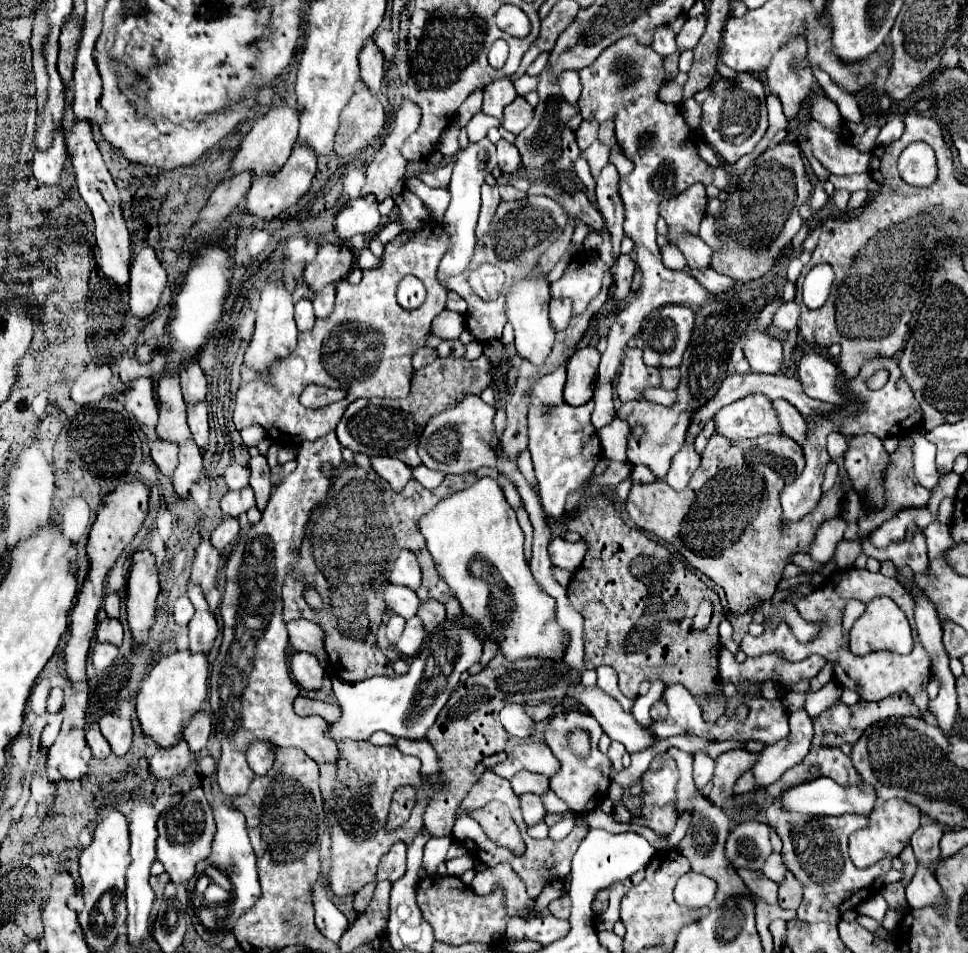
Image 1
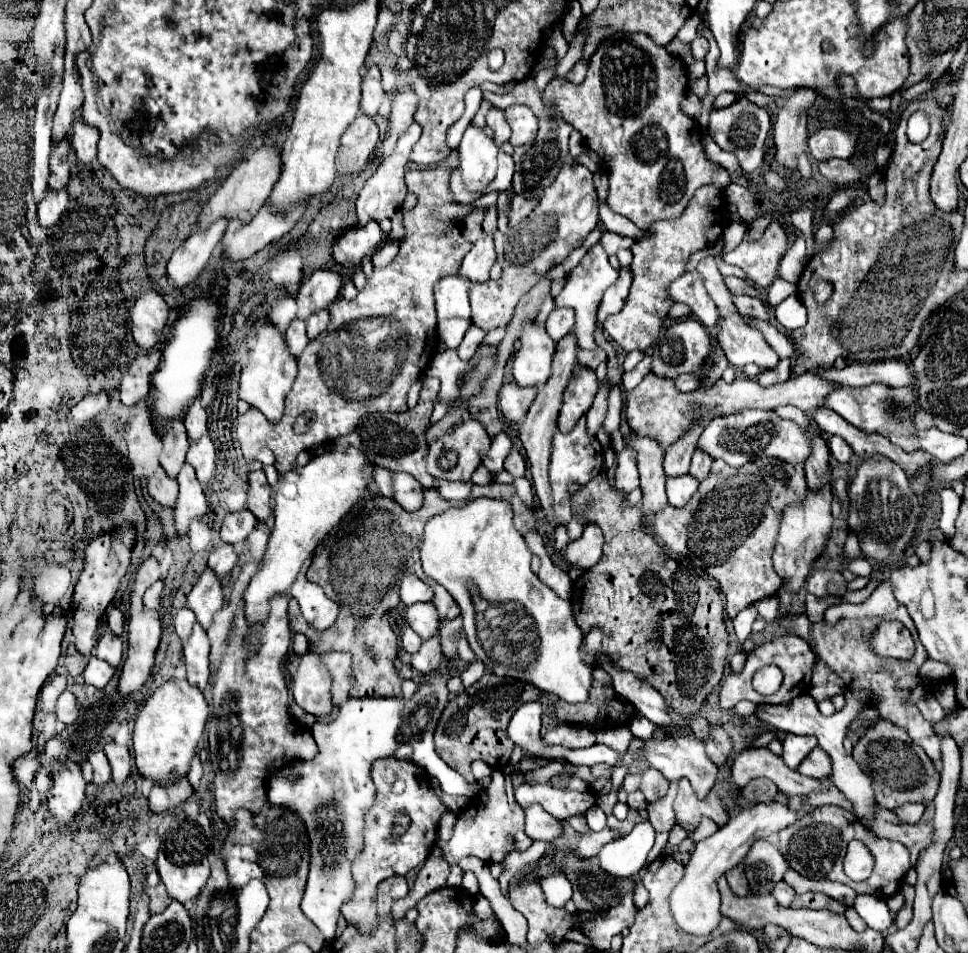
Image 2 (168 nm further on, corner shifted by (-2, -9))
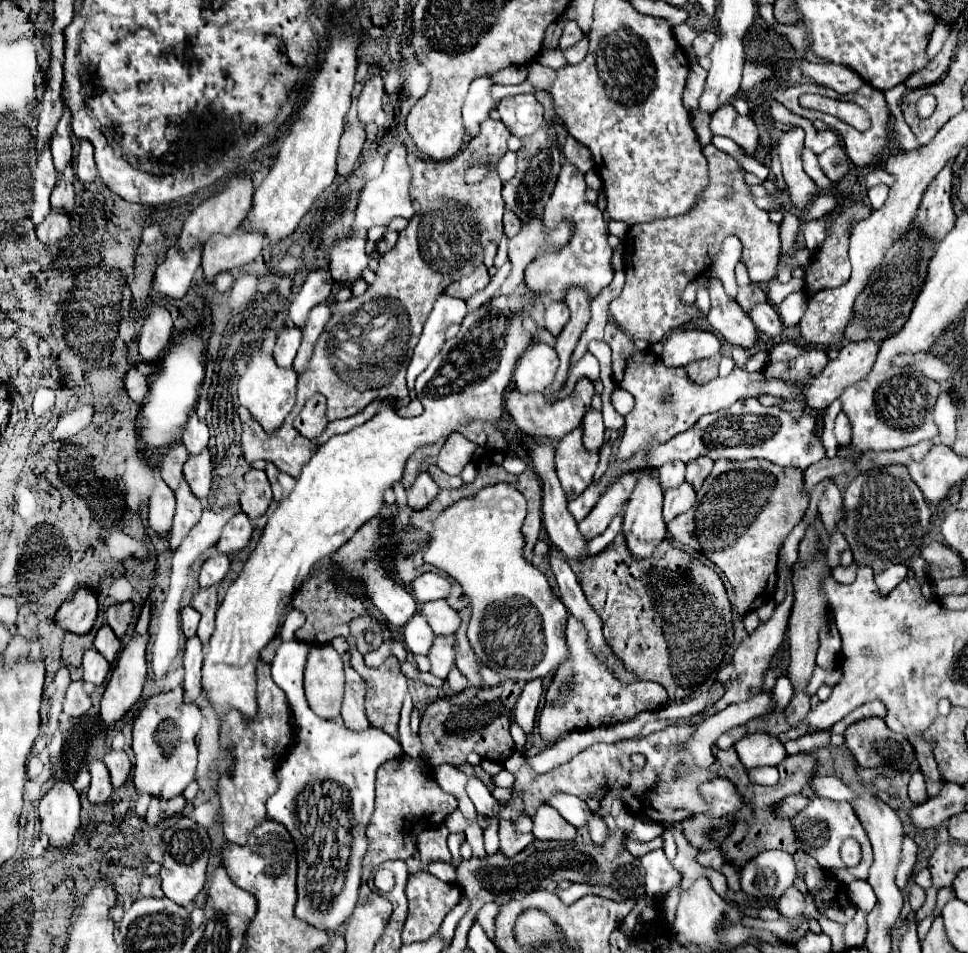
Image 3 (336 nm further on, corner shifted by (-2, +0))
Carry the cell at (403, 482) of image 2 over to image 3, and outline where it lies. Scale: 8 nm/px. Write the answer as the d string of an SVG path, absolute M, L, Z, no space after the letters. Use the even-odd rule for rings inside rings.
M418 473L414 483L408 489L408 507L424 509L438 495L438 485L432 481L428 473Z

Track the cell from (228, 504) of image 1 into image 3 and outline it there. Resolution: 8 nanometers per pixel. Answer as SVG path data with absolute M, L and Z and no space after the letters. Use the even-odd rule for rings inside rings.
M236 513L224 527L220 541L218 541L218 551L220 553L236 553L246 547L252 535L252 521L246 517L246 513Z

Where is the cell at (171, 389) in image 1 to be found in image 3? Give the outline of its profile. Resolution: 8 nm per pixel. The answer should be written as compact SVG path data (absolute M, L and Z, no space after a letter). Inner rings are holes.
M180 441L174 443L174 445L170 445L170 447L166 449L166 453L164 453L160 471L162 471L162 479L164 479L172 489L176 489L178 483L180 483L182 465L184 465L186 459L188 459L186 447L184 447Z

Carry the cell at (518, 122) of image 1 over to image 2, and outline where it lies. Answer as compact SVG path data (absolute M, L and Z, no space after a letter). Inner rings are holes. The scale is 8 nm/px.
M510 106L504 110L504 116L512 128L512 136L510 136L512 146L534 142L538 132L538 118L528 106Z

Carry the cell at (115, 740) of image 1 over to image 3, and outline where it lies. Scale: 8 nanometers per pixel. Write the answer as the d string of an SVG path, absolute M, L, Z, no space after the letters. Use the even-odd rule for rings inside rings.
M112 749L112 751L106 753L104 763L106 763L108 771L110 771L112 785L114 785L114 787L120 787L120 785L126 781L128 773L130 773L130 767L132 767L130 757L126 755L126 751L114 751L114 749Z

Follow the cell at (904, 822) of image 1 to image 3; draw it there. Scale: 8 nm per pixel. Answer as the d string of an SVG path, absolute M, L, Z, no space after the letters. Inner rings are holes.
M846 839L846 841L842 843L840 857L842 857L842 861L844 861L846 867L854 867L854 865L858 865L858 861L862 859L862 849L860 849L858 841L854 841L854 839Z

